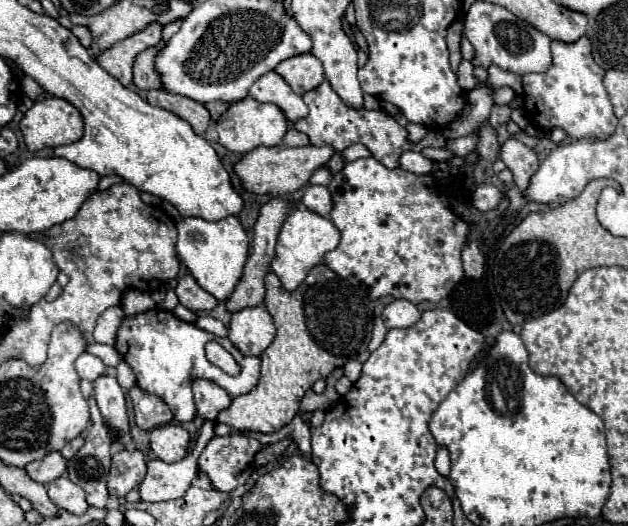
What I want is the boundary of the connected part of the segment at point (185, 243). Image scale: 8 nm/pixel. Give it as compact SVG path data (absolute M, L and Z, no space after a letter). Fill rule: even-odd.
M199 217L181 219L177 223L177 233L177 255L185 263L193 279L217 301L225 301L243 277L243 267L249 253L249 239L237 217L225 217L215 223Z

